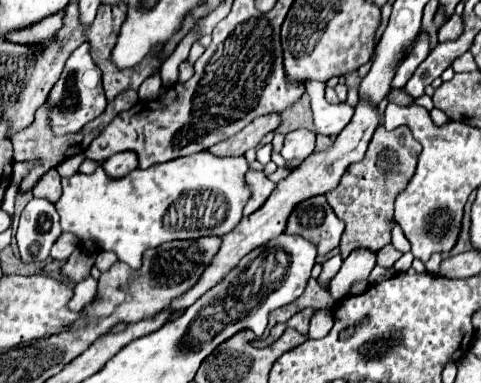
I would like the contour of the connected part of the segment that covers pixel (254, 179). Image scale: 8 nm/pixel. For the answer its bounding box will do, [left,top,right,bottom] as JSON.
[244,170,276,216]

